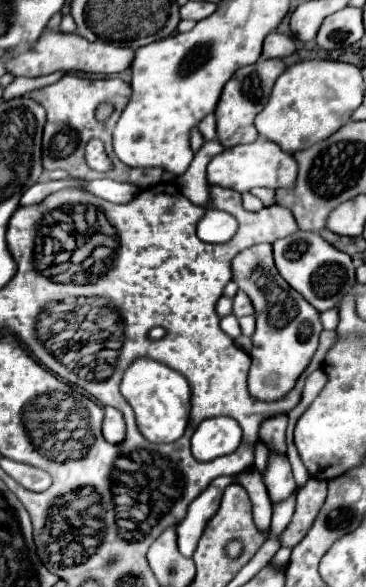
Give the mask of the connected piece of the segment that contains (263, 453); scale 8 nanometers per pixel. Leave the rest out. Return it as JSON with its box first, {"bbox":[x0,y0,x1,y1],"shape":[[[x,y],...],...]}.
{"bbox":[254,443,268,475],"shape":[[[260,443],[258,447],[256,447],[256,459],[254,459],[254,467],[256,467],[256,471],[260,471],[260,475],[264,475],[264,471],[266,471],[266,465],[268,465],[268,449]]]}

